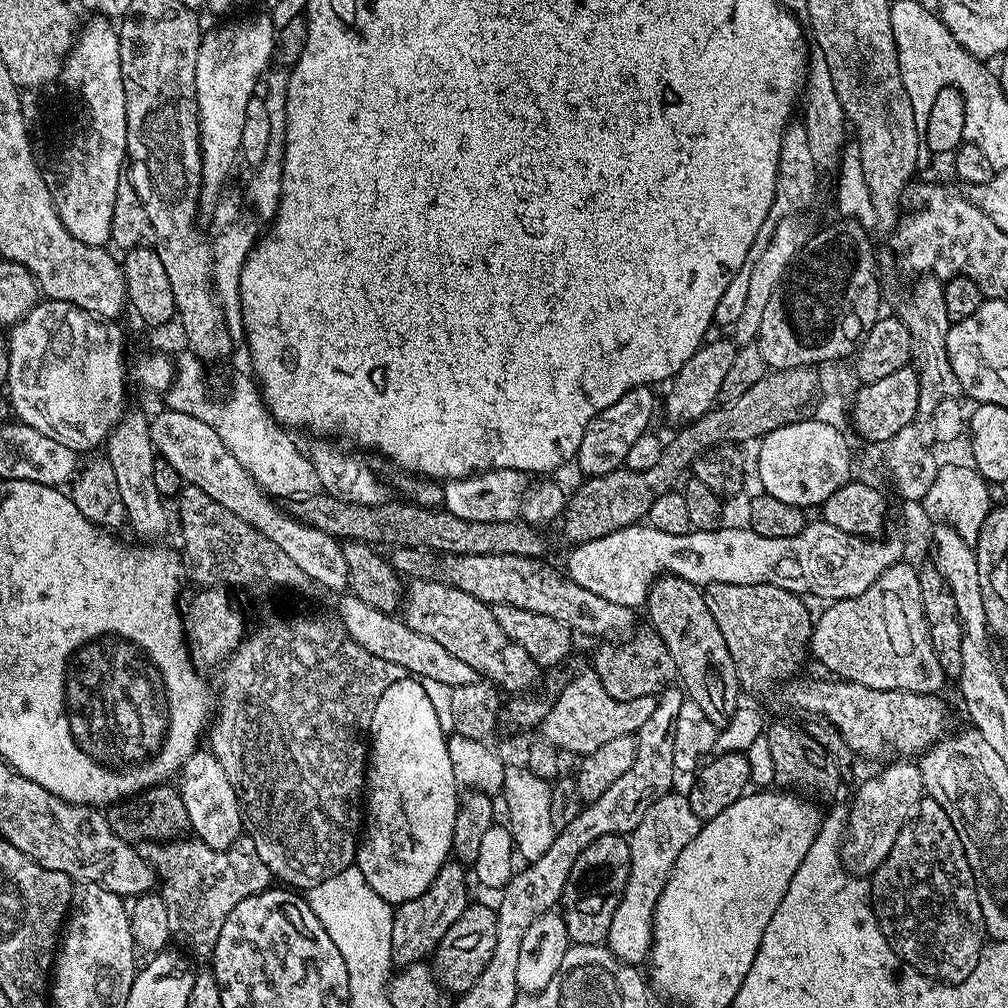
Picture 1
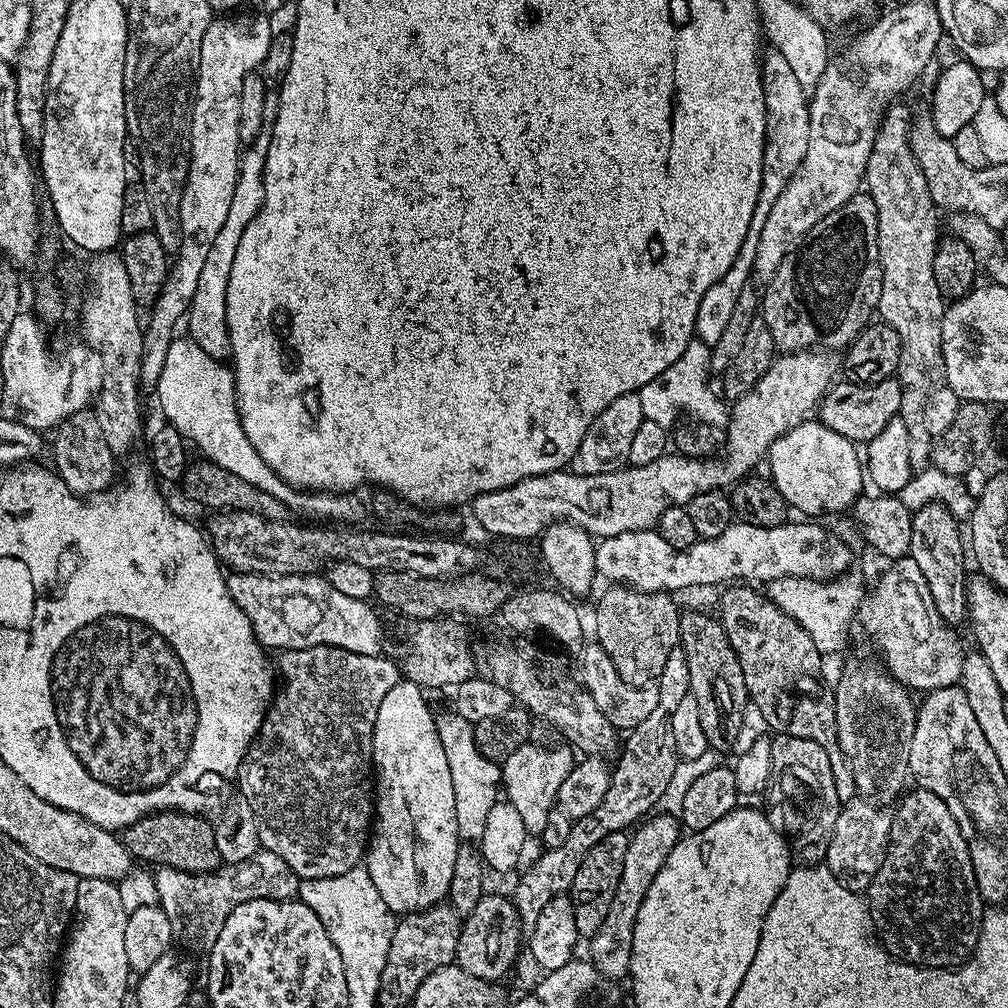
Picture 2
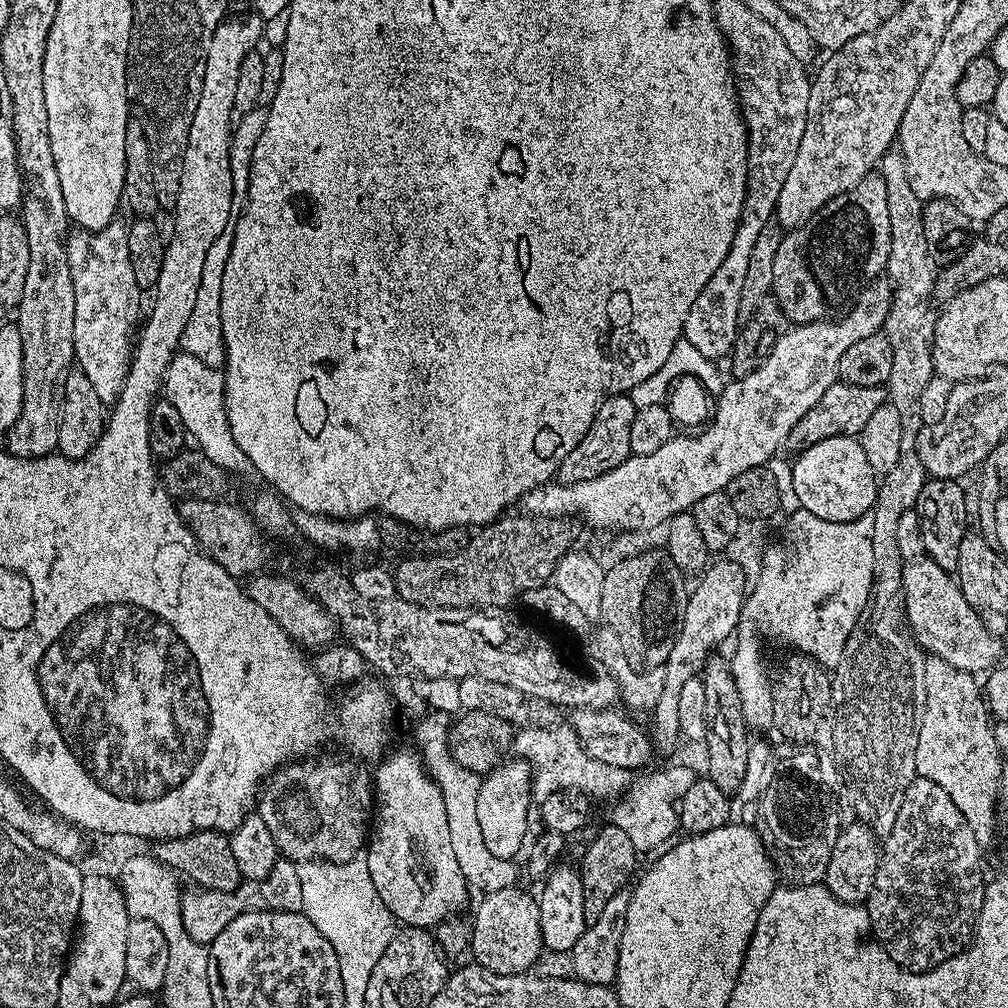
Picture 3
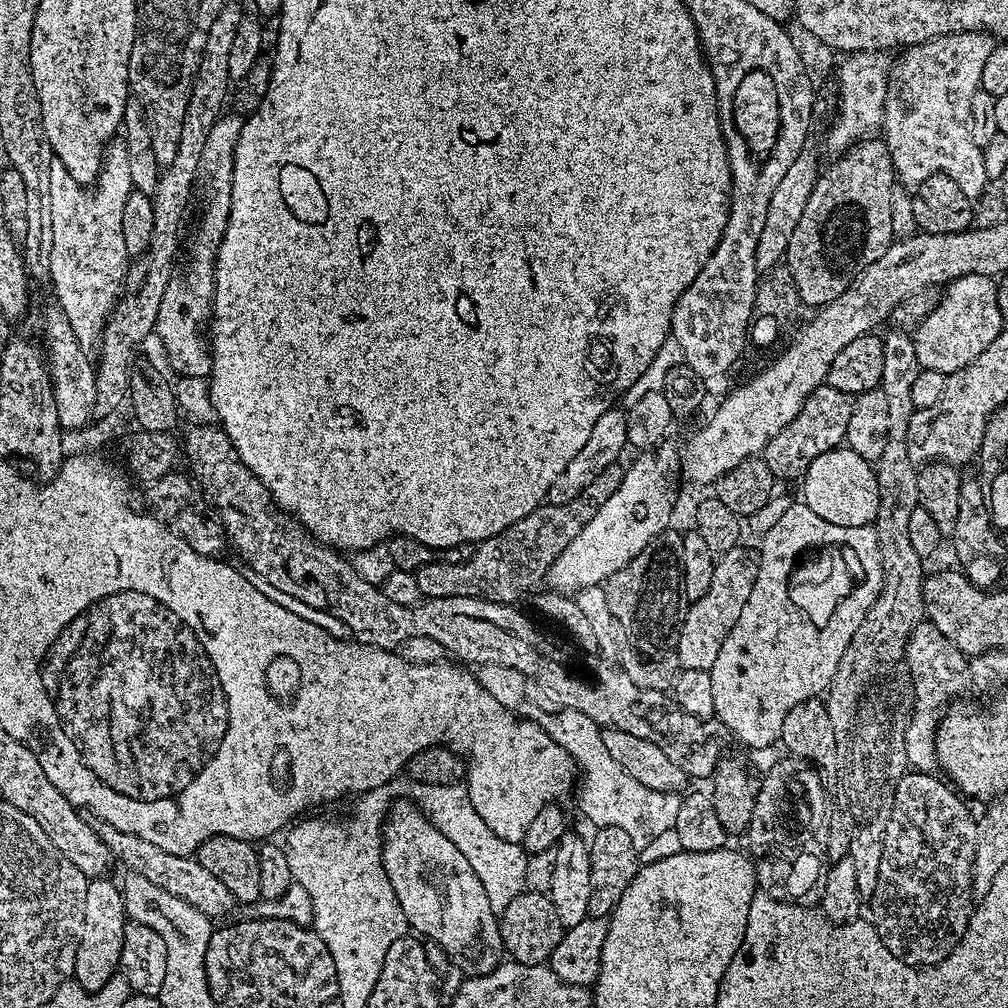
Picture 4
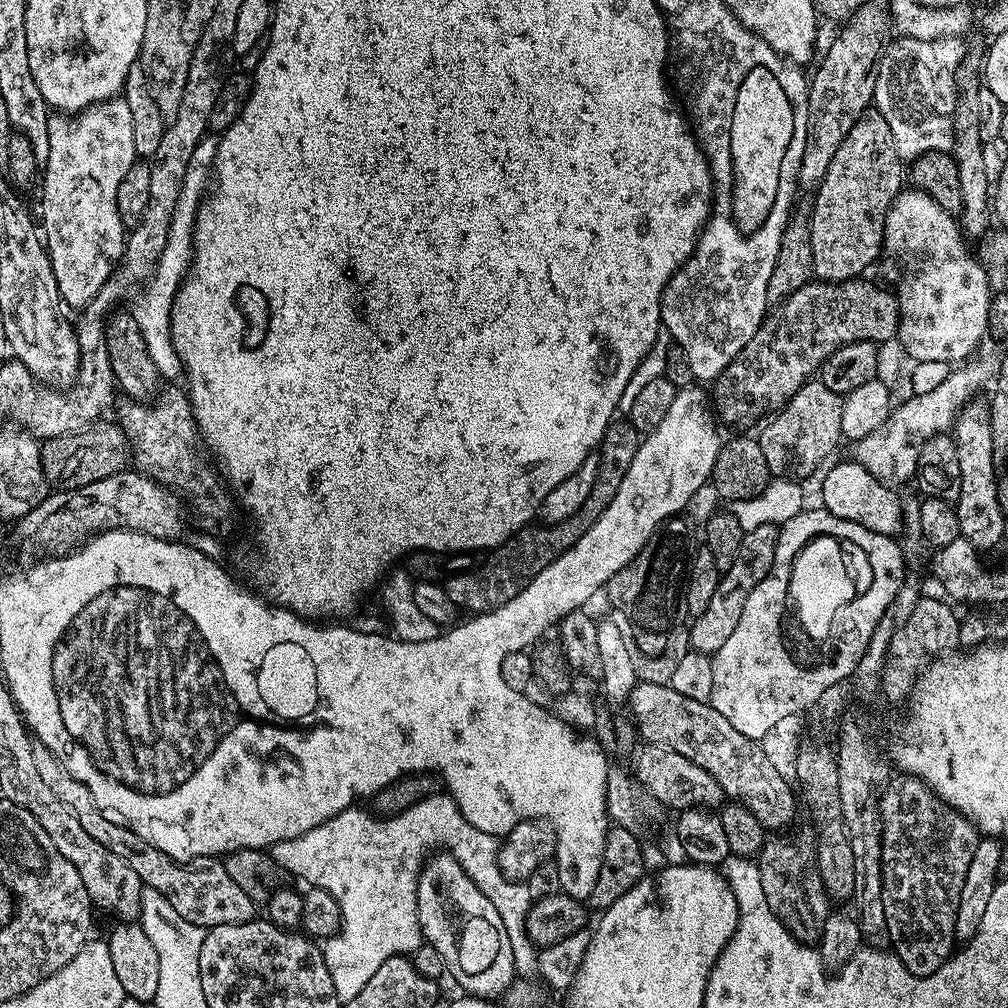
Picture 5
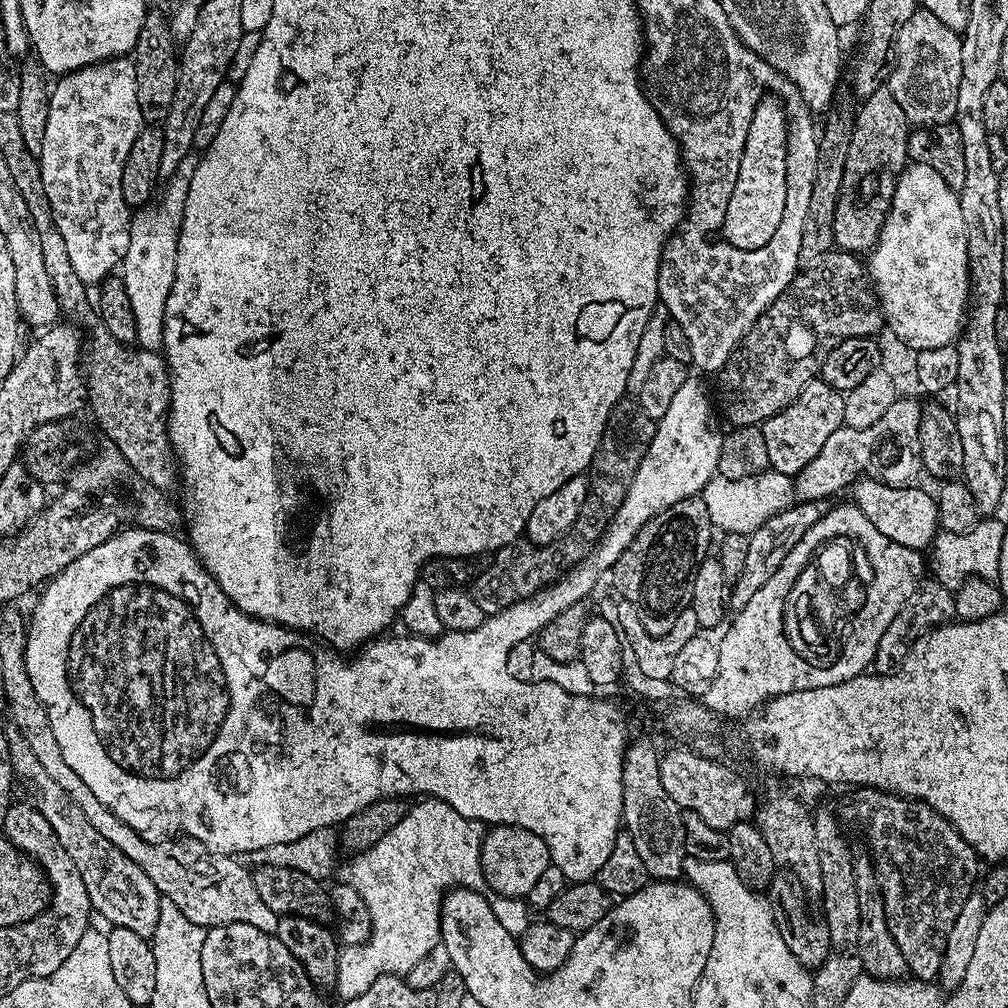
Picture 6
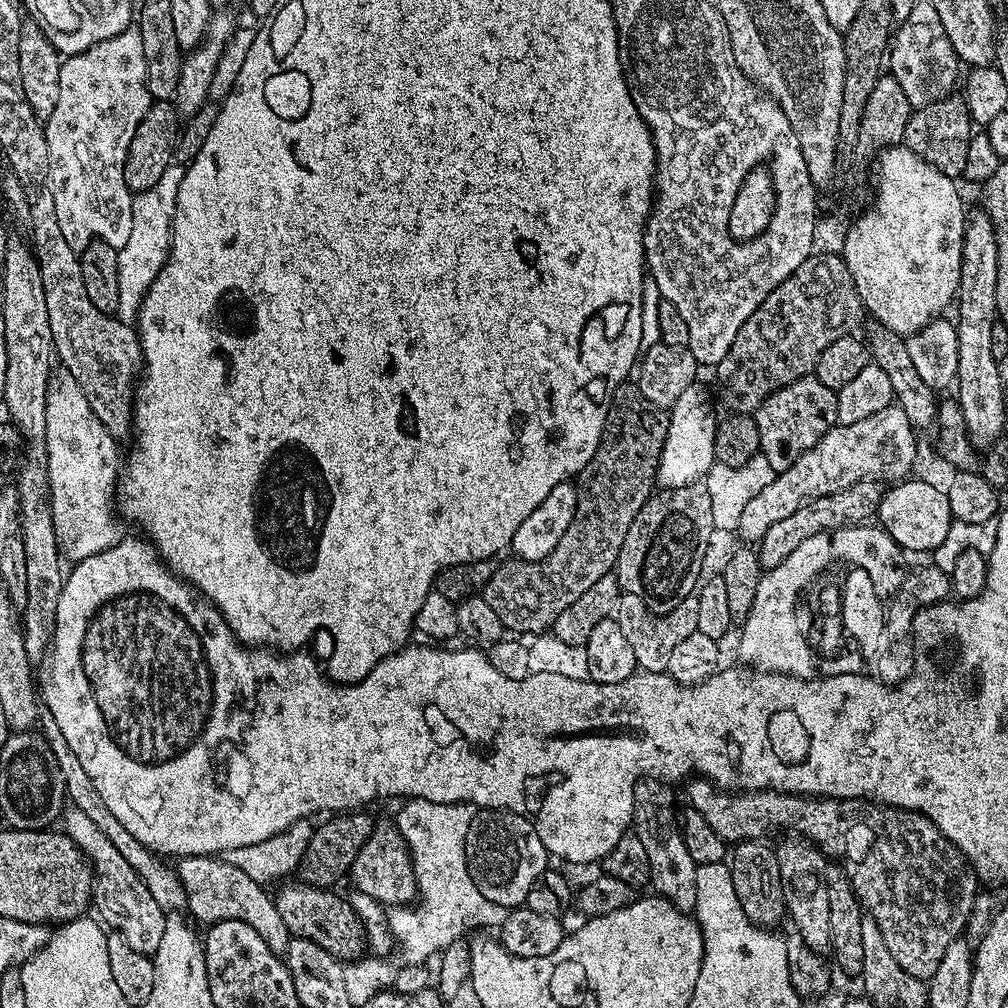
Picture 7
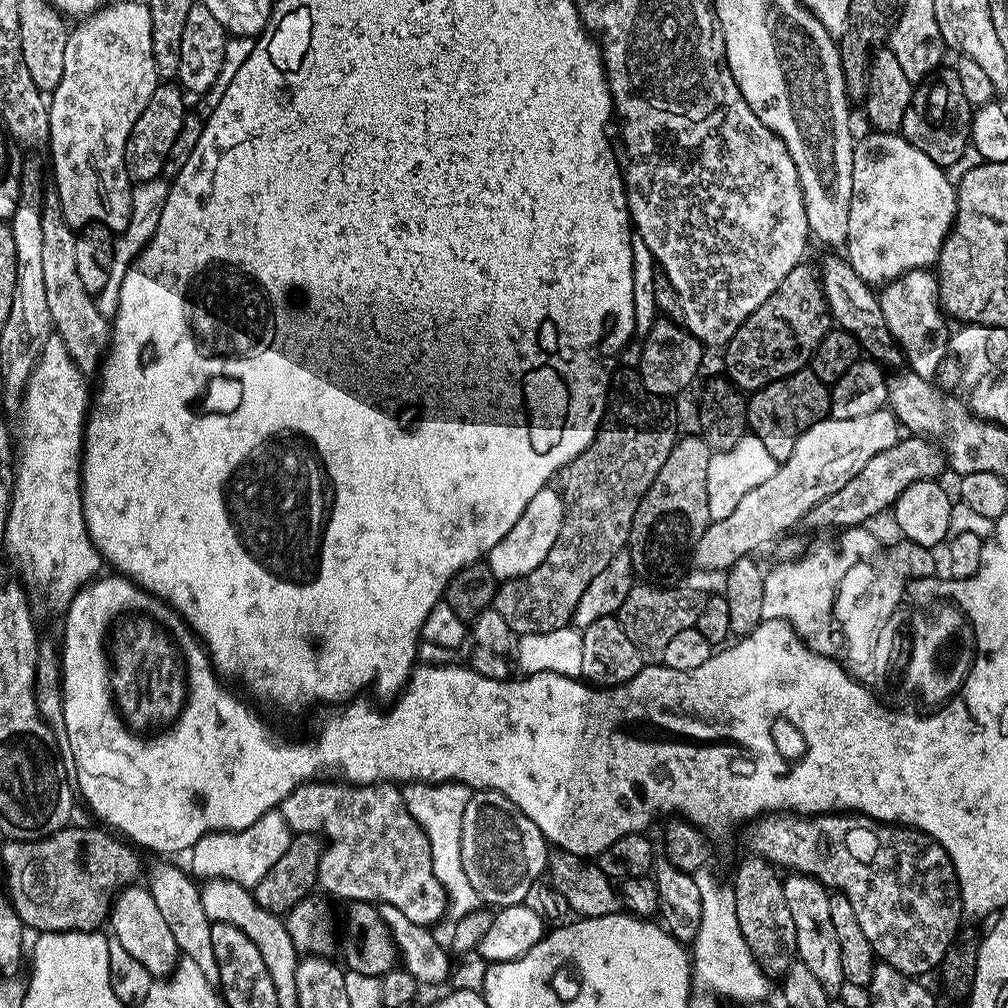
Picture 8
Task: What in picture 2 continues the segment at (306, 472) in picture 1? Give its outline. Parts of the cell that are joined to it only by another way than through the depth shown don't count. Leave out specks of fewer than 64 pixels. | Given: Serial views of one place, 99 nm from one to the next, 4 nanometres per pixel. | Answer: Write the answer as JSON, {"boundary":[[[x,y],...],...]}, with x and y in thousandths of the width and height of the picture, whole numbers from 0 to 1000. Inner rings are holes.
{"boundary":[[[186,333],[172,334],[168,346],[165,347],[164,360],[161,370],[158,372],[158,379],[156,379],[153,386],[153,391],[157,393],[157,401],[166,420],[171,421],[188,439],[192,438],[205,457],[220,462],[229,470],[237,472],[245,479],[253,482],[253,484],[257,484],[257,486],[265,488],[275,496],[282,498],[288,504],[289,509],[295,511],[296,509],[308,510],[319,514],[328,513],[331,515],[328,517],[331,518],[357,516],[361,512],[364,513],[364,497],[359,492],[357,494],[356,489],[320,489],[316,486],[310,489],[297,486],[272,470],[268,462],[260,457],[259,452],[252,446],[252,442],[248,441],[248,437],[244,434],[243,428],[240,427],[238,412],[235,409],[233,368],[225,360],[208,355],[204,347],[200,347],[195,340]]]}

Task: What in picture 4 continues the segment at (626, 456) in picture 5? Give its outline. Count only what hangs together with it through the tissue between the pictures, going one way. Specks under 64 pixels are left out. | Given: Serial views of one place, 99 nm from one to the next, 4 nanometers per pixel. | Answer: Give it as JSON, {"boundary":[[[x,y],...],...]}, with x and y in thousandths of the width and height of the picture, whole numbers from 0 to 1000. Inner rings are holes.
{"boundary":[[[612,458],[601,462],[601,466],[597,466],[597,470],[593,470],[593,474],[589,474],[589,478],[585,478],[585,482],[581,482],[573,494],[561,500],[541,498],[510,522],[498,526],[498,530],[471,541],[467,554],[462,558],[447,560],[435,554],[430,560],[419,562],[411,569],[418,592],[430,595],[461,591],[478,593],[491,599],[511,600],[519,587],[527,588],[533,582],[531,579],[543,572],[554,550],[558,550],[558,546],[562,546],[562,542],[565,542],[565,538],[577,530],[577,522],[581,522],[581,518],[585,518],[585,514],[589,514],[589,510],[593,510],[601,498],[605,498],[605,490],[617,482],[621,467],[620,461],[617,461]]]}

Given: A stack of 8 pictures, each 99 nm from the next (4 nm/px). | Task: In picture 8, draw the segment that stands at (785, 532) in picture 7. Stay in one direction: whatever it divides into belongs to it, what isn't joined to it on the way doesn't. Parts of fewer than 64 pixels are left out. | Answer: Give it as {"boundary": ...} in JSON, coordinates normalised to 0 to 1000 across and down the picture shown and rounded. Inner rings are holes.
{"boundary":[[[898,432],[889,438],[883,446],[875,446],[875,450],[867,450],[835,486],[827,486],[823,494],[815,494],[808,506],[804,506],[796,517],[797,523],[825,524],[821,526],[836,526],[838,524],[852,524],[860,521],[861,516],[873,512],[877,507],[884,505],[895,486],[907,482],[907,478],[929,476],[938,468],[937,449],[930,440],[918,437],[915,433]]]}

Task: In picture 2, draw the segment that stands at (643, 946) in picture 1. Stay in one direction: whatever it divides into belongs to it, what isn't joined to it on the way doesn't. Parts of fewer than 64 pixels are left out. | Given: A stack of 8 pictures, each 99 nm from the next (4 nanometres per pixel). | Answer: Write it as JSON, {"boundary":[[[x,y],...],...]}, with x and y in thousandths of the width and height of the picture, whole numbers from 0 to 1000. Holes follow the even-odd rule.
{"boundary":[[[647,808],[623,830],[621,855],[617,855],[617,871],[613,871],[613,884],[609,887],[609,895],[601,907],[601,915],[597,915],[597,923],[585,930],[587,956],[597,967],[602,968],[604,973],[611,974],[623,968],[629,938],[629,915],[633,911],[637,891],[641,891],[645,875],[653,871],[653,863],[657,863],[665,843],[669,843],[676,828],[677,817],[670,809]]]}

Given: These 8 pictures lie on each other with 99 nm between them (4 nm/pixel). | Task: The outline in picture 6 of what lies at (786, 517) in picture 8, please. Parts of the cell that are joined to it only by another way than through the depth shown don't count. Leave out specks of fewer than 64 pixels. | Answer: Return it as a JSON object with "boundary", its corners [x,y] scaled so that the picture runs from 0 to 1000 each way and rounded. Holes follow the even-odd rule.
{"boundary":[[[890,395],[883,407],[879,407],[879,411],[875,411],[875,415],[867,419],[867,423],[827,427],[819,442],[812,446],[812,454],[808,454],[804,462],[800,462],[789,472],[789,491],[794,496],[820,497],[821,492],[835,487],[837,483],[840,485],[854,473],[876,480],[904,481],[908,477],[905,475],[915,468],[911,438],[914,404],[914,398]]]}

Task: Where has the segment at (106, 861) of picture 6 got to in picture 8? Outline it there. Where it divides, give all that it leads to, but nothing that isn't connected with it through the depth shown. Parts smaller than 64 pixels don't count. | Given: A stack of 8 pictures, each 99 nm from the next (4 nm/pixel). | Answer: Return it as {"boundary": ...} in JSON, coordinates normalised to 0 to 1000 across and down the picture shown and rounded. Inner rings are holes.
{"boundary":[[[128,879],[116,888],[111,895],[110,917],[110,928],[113,932],[121,935],[122,940],[130,948],[137,950],[137,954],[141,954],[141,958],[145,958],[145,962],[149,962],[153,970],[167,968],[175,961],[175,955],[180,949],[177,936],[173,935],[168,917],[161,911],[160,904],[157,903],[156,896],[146,880]]]}

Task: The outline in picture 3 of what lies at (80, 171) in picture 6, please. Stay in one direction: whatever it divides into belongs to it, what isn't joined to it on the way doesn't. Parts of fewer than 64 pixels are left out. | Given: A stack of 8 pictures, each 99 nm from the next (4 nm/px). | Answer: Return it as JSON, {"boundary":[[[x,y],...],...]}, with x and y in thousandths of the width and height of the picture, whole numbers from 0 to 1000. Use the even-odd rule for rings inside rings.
{"boundary":[[[114,216],[100,228],[100,230],[84,230],[82,228],[72,229],[66,235],[63,247],[65,248],[65,260],[69,266],[69,276],[73,282],[73,357],[77,362],[77,367],[89,375],[89,383],[93,383],[93,391],[105,403],[114,402],[115,396],[119,393],[119,388],[123,382],[123,376],[127,370],[127,361],[129,358],[129,346],[133,341],[133,325],[131,329],[131,309],[135,306],[135,293],[140,293],[141,287],[135,282],[133,276],[133,264],[129,264],[129,244],[127,243],[127,222]]]}

